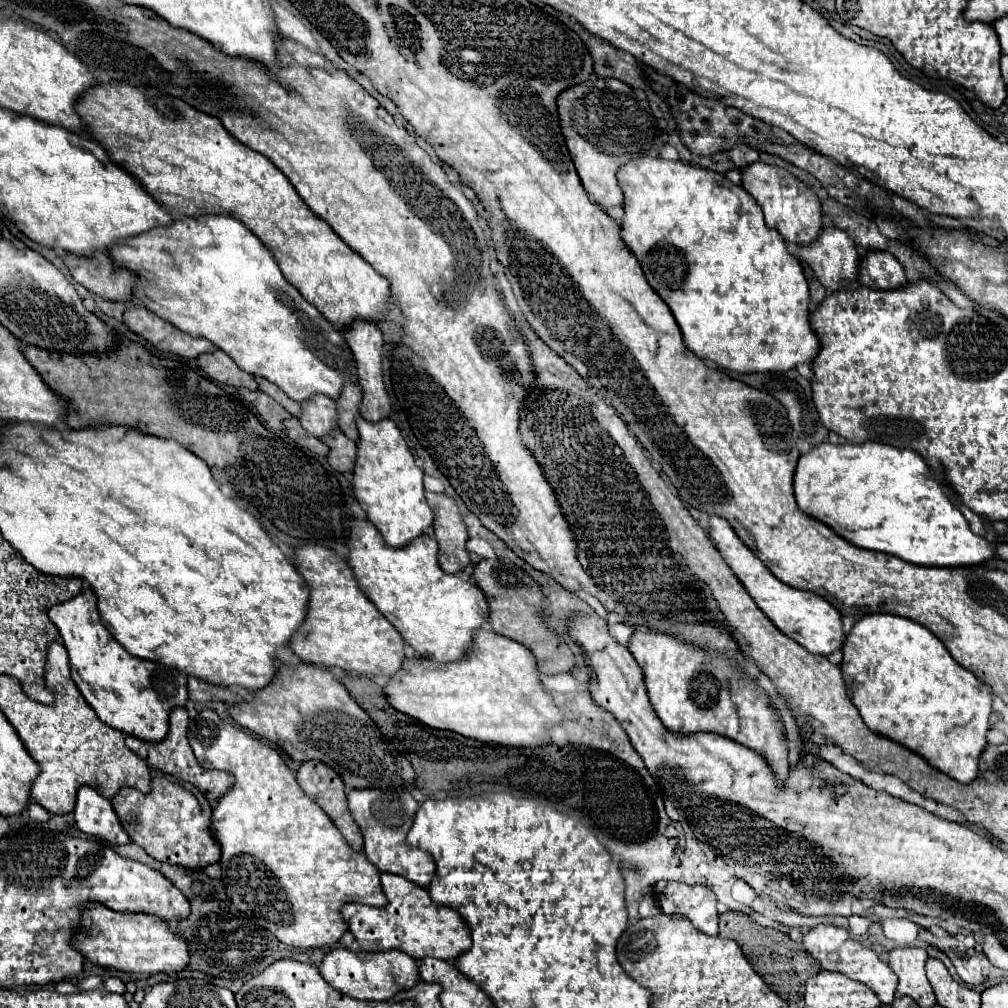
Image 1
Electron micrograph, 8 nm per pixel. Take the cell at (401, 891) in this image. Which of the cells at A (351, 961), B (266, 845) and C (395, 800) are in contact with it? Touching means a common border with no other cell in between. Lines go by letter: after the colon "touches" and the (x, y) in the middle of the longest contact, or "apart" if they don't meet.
A: touches (391, 949)
B: touches (344, 904)
C: touches (405, 878)

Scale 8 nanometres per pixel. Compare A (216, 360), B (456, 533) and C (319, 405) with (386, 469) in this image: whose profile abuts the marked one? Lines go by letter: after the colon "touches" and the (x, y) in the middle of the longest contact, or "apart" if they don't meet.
A: apart
B: touches (429, 508)
C: apart

